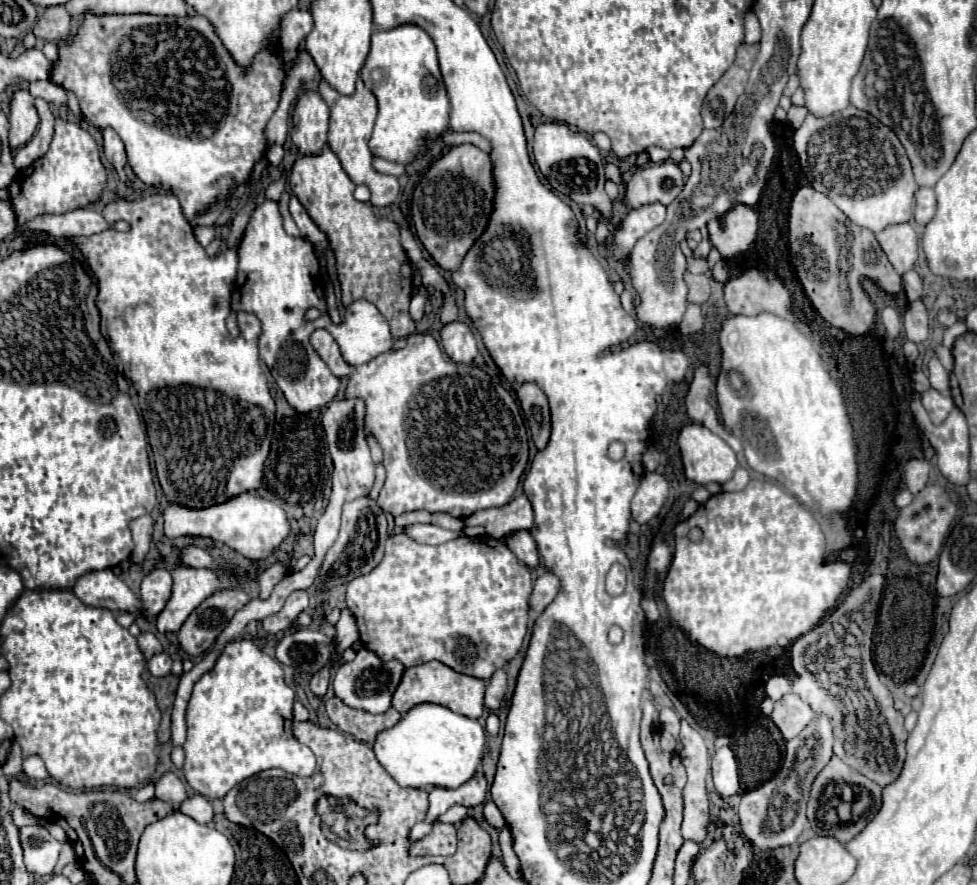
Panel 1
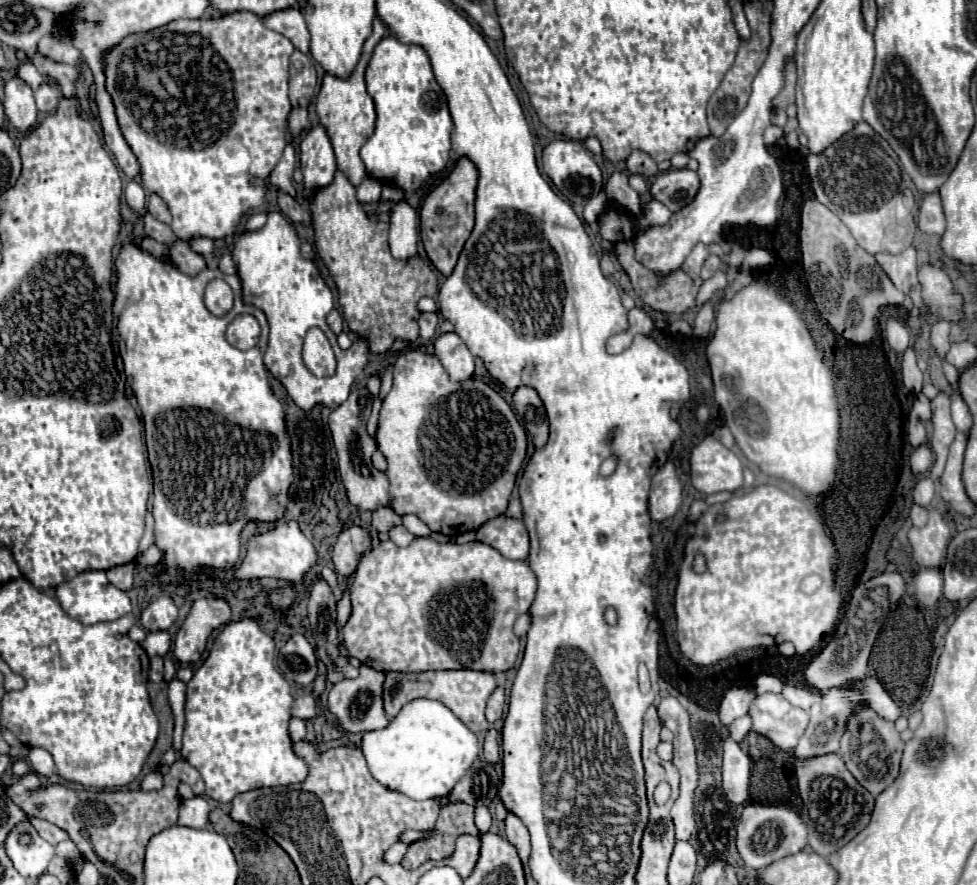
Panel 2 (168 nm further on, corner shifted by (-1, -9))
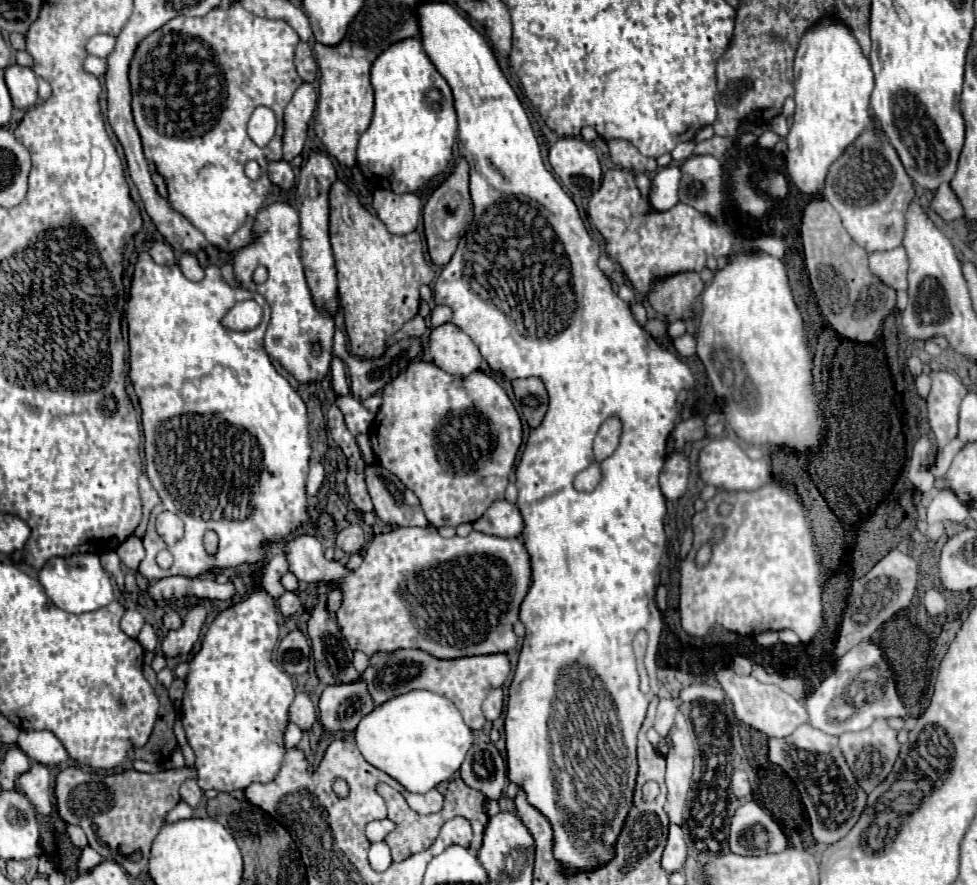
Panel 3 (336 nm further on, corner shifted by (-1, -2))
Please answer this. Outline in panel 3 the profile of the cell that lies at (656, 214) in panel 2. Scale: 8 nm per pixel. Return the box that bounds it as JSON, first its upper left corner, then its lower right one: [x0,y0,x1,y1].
[650,168,680,212]

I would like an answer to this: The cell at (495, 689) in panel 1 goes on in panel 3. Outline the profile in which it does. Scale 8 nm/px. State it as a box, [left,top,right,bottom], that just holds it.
[482,688,504,720]

